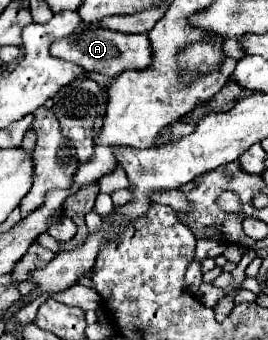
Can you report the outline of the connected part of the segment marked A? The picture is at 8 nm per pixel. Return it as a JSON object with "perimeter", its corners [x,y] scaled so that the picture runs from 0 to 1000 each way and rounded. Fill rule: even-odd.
{"perimeter":[[[291,79],[269,103],[194,121],[187,162],[209,174],[269,179],[269,185],[313,197],[321,209],[358,209],[396,226],[433,226],[440,215],[455,215],[470,203],[545,203],[567,179],[560,121],[545,103],[470,103],[470,97],[366,85],[366,79],[336,79],[336,85]]]}

